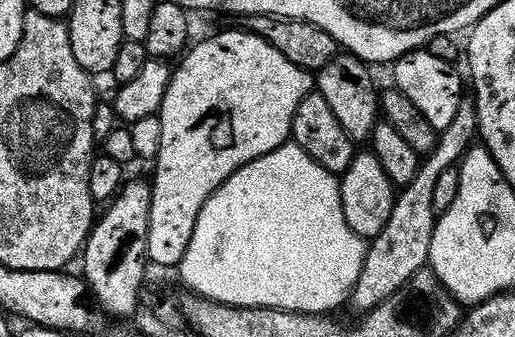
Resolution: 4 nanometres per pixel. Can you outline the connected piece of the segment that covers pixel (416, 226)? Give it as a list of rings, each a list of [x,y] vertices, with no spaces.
[[[464,96],[460,100],[460,108],[456,108],[456,116],[452,116],[452,124],[438,131],[438,139],[432,148],[418,164],[416,176],[407,186],[397,191],[394,207],[388,216],[388,224],[380,228],[376,237],[369,239],[366,255],[360,268],[360,276],[350,290],[348,306],[354,312],[365,312],[376,308],[388,296],[392,296],[420,269],[427,265],[432,244],[432,232],[436,215],[432,208],[432,187],[444,173],[444,168],[455,165],[462,155],[470,149],[478,133],[478,110],[474,99]]]

